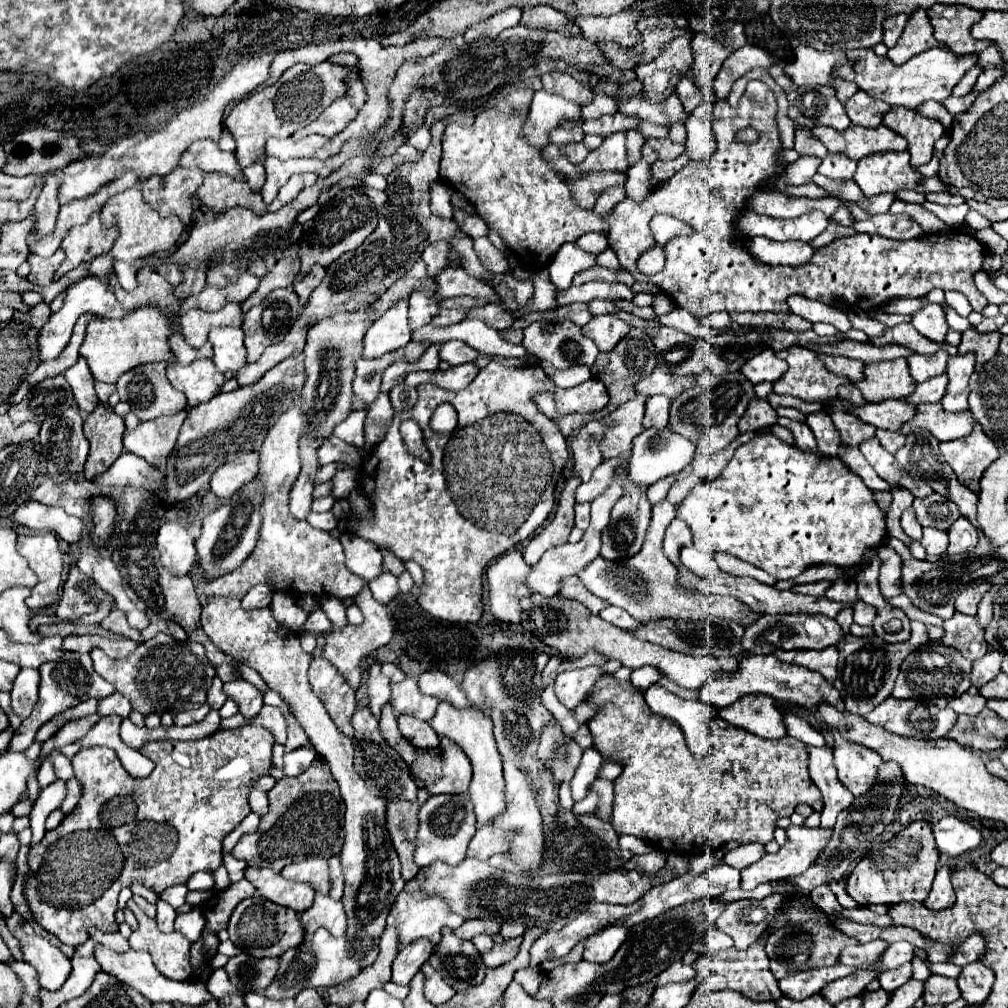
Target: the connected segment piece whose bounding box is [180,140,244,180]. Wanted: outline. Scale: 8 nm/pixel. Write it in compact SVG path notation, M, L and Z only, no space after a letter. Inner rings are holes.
M196 140L190 144L190 148L182 154L180 158L180 164L182 166L198 166L202 172L226 172L230 176L240 176L240 180L244 180L242 176L242 170L234 158L232 152L222 152L212 140Z

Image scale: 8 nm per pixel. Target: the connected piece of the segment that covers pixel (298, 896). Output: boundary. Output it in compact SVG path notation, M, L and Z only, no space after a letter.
M246 868L244 876L256 886L262 898L292 908L298 914L310 908L316 894L310 884L286 880L284 876L280 876L280 872L274 872L270 868Z

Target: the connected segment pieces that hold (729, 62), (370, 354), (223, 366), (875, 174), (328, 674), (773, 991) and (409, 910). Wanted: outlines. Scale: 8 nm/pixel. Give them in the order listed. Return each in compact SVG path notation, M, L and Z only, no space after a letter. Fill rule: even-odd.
M746 44L740 50L734 50L724 60L720 76L714 82L716 94L720 98L726 98L734 80L738 80L742 74L746 74L752 68L768 68L770 64L772 64L772 56L754 44Z
M400 300L368 328L364 336L366 358L378 358L410 342L410 326L406 314L408 314L408 300Z
M212 328L208 334L210 344L214 346L214 364L220 372L236 372L246 364L246 348L242 328Z
M878 152L874 156L864 156L858 162L854 180L868 196L900 190L916 190L922 194L946 190L946 184L938 176L922 178L922 174L910 166L908 152Z
M318 656L312 660L310 682L312 682L312 686L316 686L316 692L322 698L322 702L324 702L330 718L338 726L338 730L344 736L352 738L354 728L350 724L350 718L356 710L354 690L346 684L346 680L338 674L338 670L328 660L324 660L324 656Z
M756 940L748 950L744 952L724 952L724 954L716 954L716 956L708 956L702 954L696 962L696 980L698 984L698 992L704 990L736 990L740 994L744 994L750 1000L778 1000L782 998L782 990L778 990L778 980L774 978L770 964L768 964L768 956L764 952L764 942Z
M402 890L388 914L388 926L398 928L400 944L414 942L418 938L428 938L430 942L440 942L440 930L444 926L458 928L468 918L454 914L448 902L436 894L414 898L410 892Z

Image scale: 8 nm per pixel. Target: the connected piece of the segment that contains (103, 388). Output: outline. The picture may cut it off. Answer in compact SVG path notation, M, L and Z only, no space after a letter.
M94 382L94 388L96 388L96 394L98 394L100 402L104 402L104 404L108 404L110 394L116 390L114 384L106 384L106 382Z

